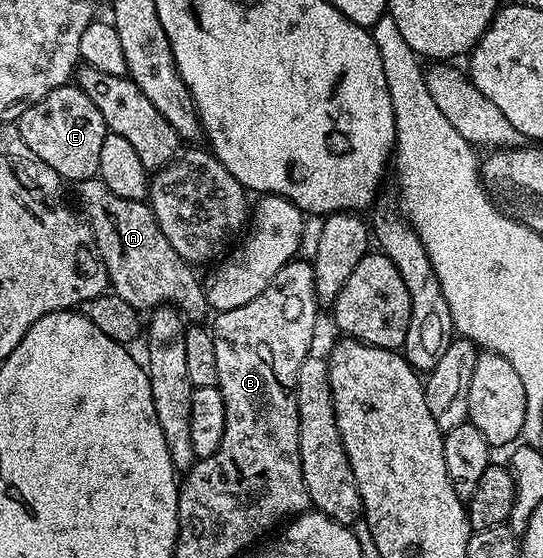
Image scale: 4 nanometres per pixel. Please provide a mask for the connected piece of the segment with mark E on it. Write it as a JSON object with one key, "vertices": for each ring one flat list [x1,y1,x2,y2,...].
{"vertices":[[70,82,61,84,56,90,44,94,40,102,28,106,16,123,20,138,28,142,28,150,32,150,36,158,48,162,48,166,52,166,63,181,90,182,98,176,100,148,108,129,104,118,100,118,100,110,92,106,92,98,88,98,81,88]]}

